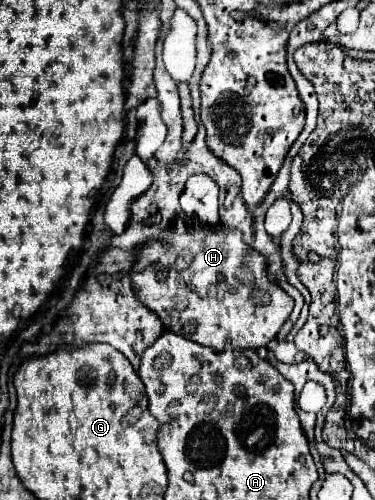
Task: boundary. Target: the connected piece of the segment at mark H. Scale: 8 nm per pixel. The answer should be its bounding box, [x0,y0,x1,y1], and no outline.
[131,224,293,350]

